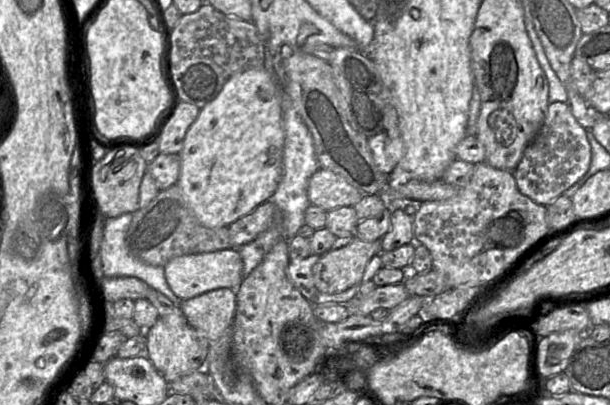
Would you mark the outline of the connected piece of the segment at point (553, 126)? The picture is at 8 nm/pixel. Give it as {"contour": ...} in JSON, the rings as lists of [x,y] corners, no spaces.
{"contour":[[[552,102],[541,129],[524,150],[512,173],[523,195],[537,204],[548,206],[584,176],[590,163],[591,146],[587,129],[578,123],[568,103]]]}

